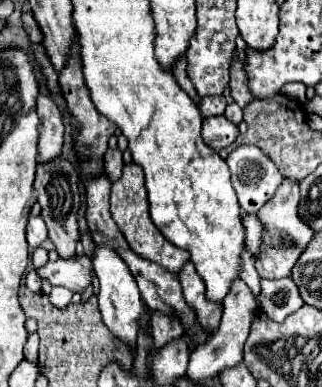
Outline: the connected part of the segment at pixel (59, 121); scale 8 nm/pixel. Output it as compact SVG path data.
M49 95L37 97L37 113L41 119L39 125L39 163L51 161L61 153L63 147L63 117L57 103Z

